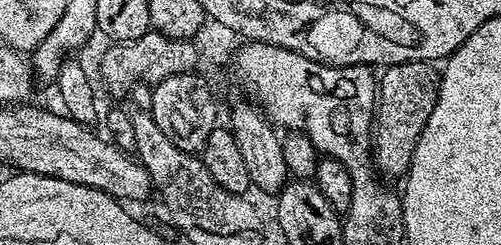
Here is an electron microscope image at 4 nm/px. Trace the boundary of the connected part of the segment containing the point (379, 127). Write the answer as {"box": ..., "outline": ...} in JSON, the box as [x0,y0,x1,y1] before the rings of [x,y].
{"box":[372,62,440,179],"outline":[[[401,62],[385,67],[378,78],[372,153],[379,175],[387,179],[401,179],[410,170],[412,152],[416,152],[420,132],[424,132],[424,124],[428,124],[428,116],[432,116],[432,108],[438,103],[440,74],[434,68],[429,62]]]}

